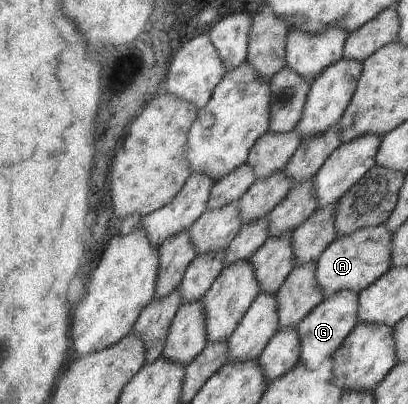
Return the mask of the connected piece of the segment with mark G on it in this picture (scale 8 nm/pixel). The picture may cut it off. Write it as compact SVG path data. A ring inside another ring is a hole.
M341 290L331 298L324 298L319 306L312 311L298 326L297 334L300 336L300 363L307 368L319 369L325 360L344 344L359 324L357 320L358 294L351 290Z

